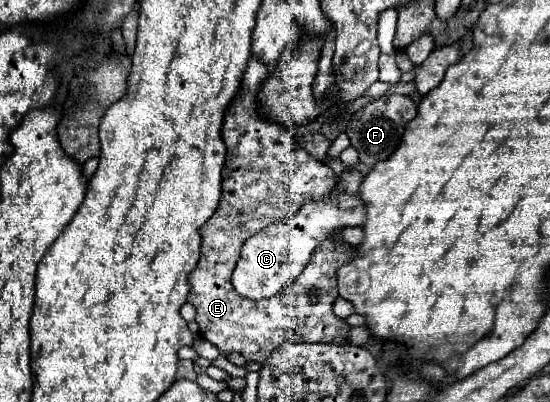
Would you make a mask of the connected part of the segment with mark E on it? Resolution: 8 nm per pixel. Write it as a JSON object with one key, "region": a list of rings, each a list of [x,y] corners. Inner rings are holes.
{"region":[[[249,58],[249,66],[243,74],[241,80],[241,88],[237,90],[235,98],[231,100],[231,104],[225,110],[225,118],[223,118],[223,126],[221,126],[221,138],[227,146],[227,156],[225,156],[225,168],[223,168],[223,182],[221,182],[221,200],[217,210],[213,212],[213,216],[201,226],[201,258],[199,264],[195,266],[195,270],[189,274],[189,296],[187,302],[195,306],[197,310],[197,324],[199,324],[199,332],[205,340],[209,340],[211,344],[215,344],[219,350],[223,352],[241,352],[247,362],[259,362],[263,364],[265,358],[283,342],[325,342],[325,344],[347,344],[347,334],[349,334],[349,326],[337,318],[333,314],[333,302],[339,296],[337,294],[337,284],[333,278],[333,270],[329,270],[329,276],[325,272],[325,268],[335,268],[335,276],[337,276],[337,268],[341,268],[341,264],[349,262],[353,256],[353,248],[345,242],[335,242],[331,238],[321,242],[321,260],[311,260],[313,264],[307,268],[313,268],[313,278],[305,276],[299,278],[293,286],[299,284],[299,288],[291,288],[281,292],[281,296],[271,296],[269,300],[249,300],[239,296],[233,290],[231,284],[231,274],[233,268],[241,256],[241,246],[245,244],[245,240],[249,236],[253,236],[255,232],[261,232],[265,226],[269,226],[275,220],[281,220],[283,216],[293,216],[305,202],[309,200],[319,200],[323,196],[329,196],[329,192],[333,190],[333,186],[337,184],[337,176],[335,172],[325,164],[315,160],[309,152],[305,152],[291,136],[291,132],[281,126],[281,124],[271,124],[269,120],[263,120],[257,110],[255,110],[255,102],[257,100],[257,90],[261,88],[261,84],[265,82],[269,74],[269,68],[265,64],[261,64],[257,58]],[[311,284],[317,290],[319,300],[311,302]]]}

